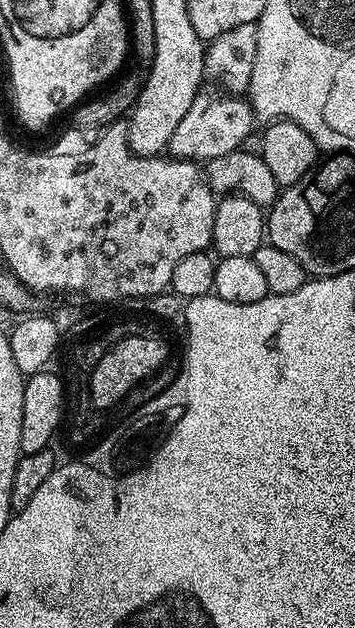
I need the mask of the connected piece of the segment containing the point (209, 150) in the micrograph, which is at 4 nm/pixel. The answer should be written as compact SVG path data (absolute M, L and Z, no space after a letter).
M200 93L192 101L192 109L180 120L176 133L172 133L168 151L173 158L191 161L209 161L239 150L256 124L254 110L245 98L237 94L206 95Z

